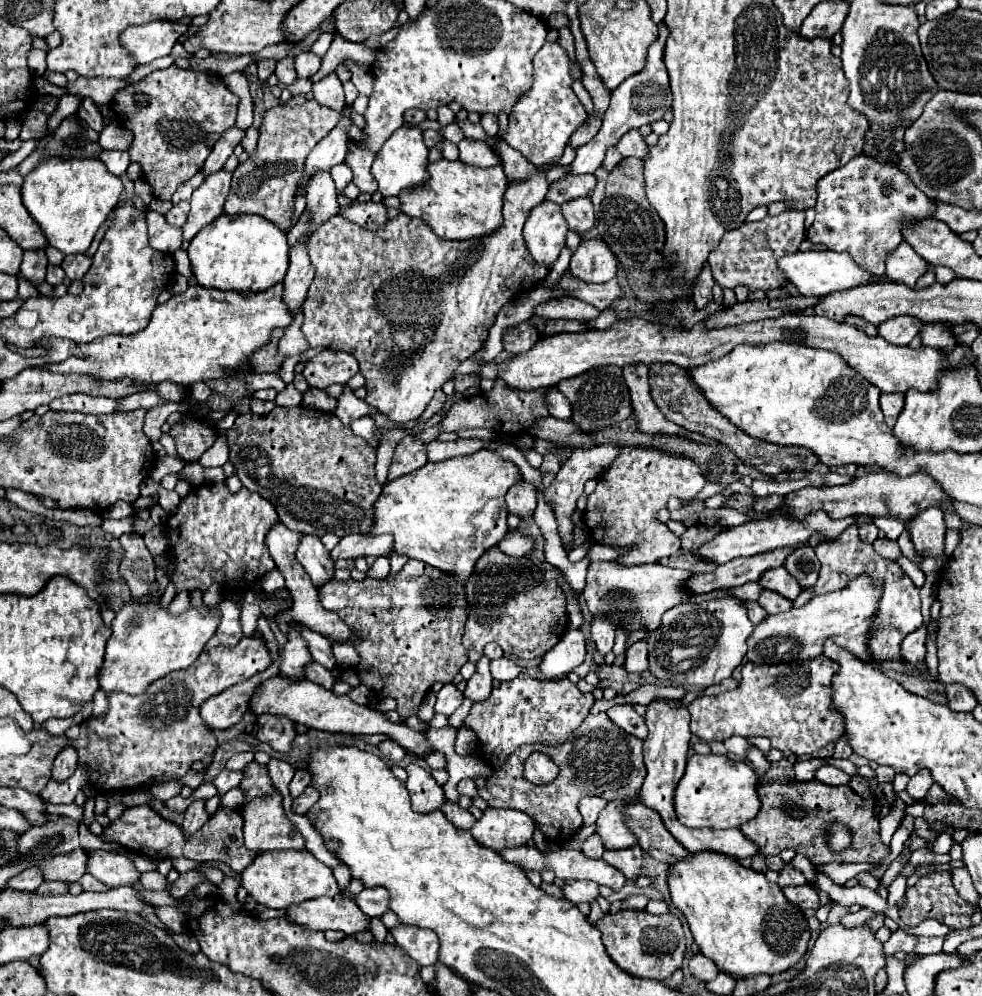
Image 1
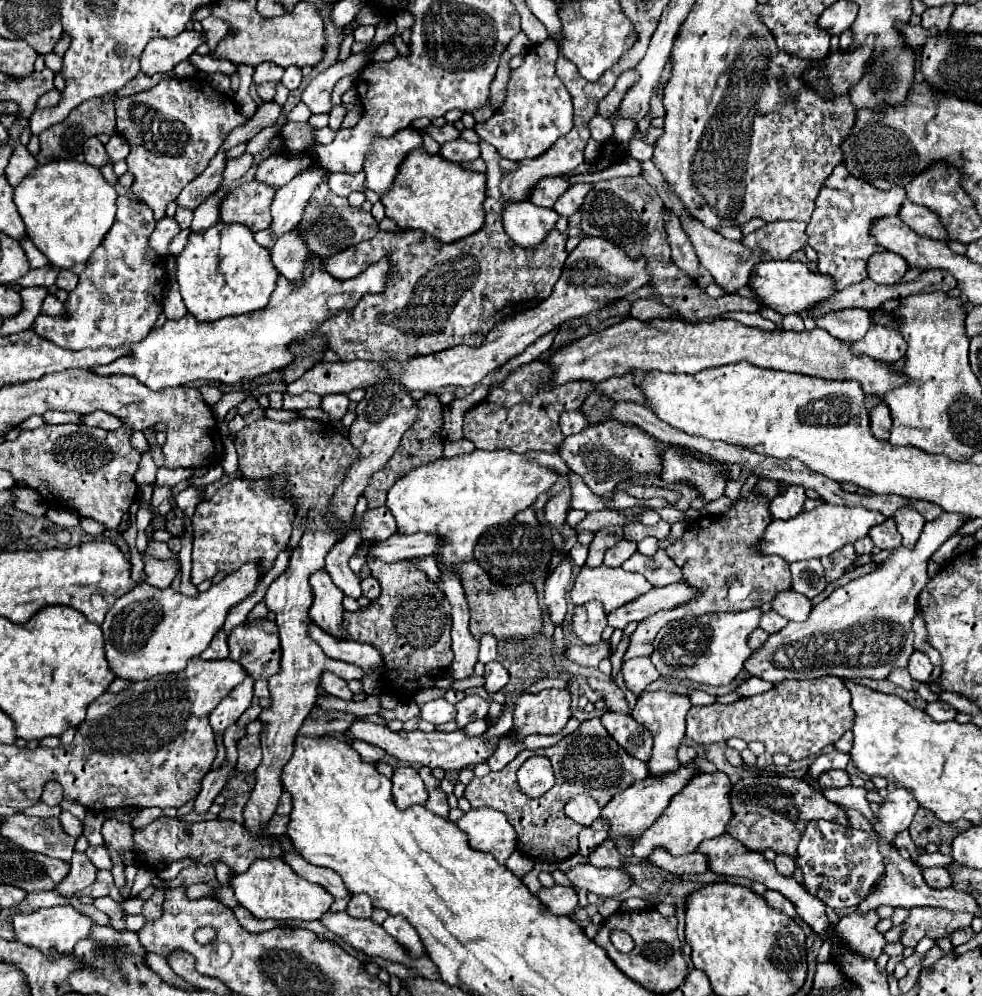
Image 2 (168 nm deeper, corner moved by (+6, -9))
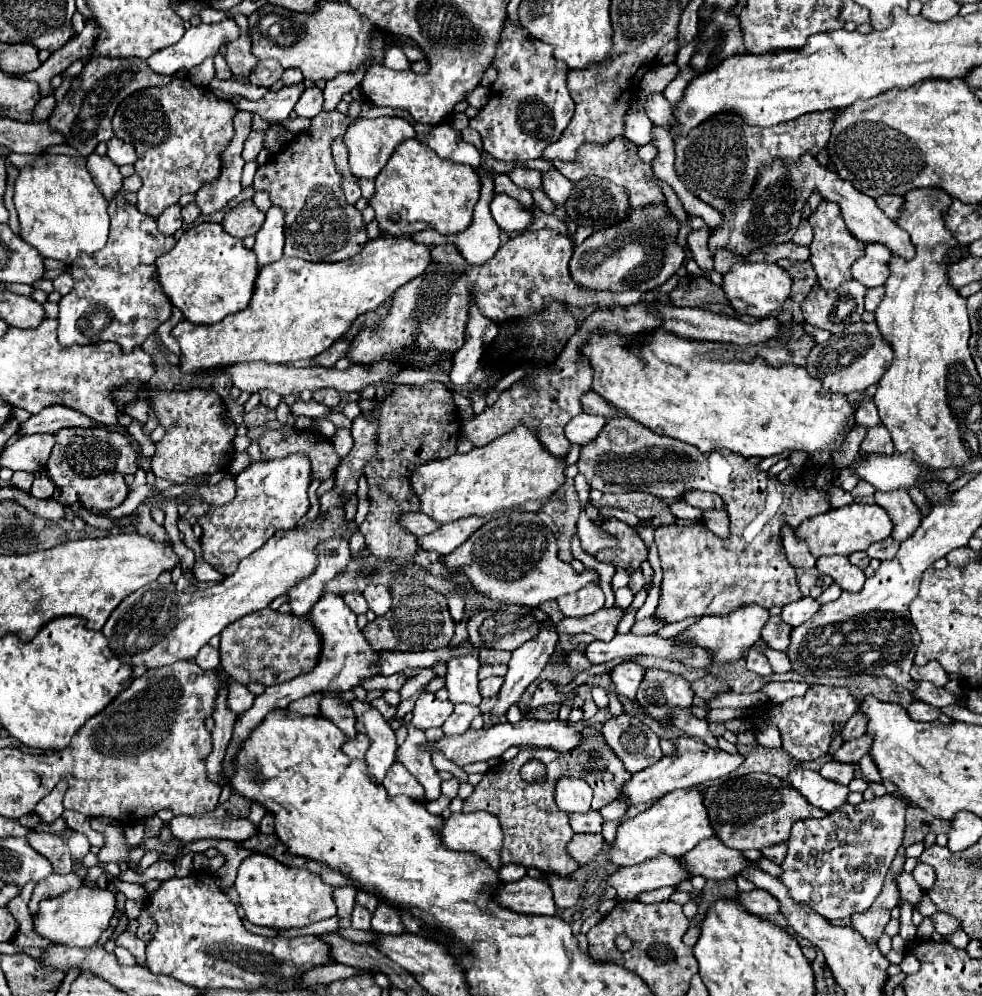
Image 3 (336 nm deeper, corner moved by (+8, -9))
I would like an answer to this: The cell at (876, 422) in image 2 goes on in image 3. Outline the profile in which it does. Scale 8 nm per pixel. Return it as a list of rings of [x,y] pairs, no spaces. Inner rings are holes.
[[[884,424],[868,428],[868,434],[860,446],[860,454],[882,454],[882,456],[892,456],[894,446],[890,440],[890,432],[884,428]]]

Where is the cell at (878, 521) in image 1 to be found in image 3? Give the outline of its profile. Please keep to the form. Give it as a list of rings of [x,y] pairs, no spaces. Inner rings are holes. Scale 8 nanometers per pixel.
[[[886,538],[886,540],[878,542],[878,544],[872,544],[872,546],[866,550],[866,554],[868,554],[868,558],[876,558],[876,560],[884,562],[884,560],[892,560],[892,558],[896,556],[898,546],[900,546],[898,542],[894,542],[892,538]]]

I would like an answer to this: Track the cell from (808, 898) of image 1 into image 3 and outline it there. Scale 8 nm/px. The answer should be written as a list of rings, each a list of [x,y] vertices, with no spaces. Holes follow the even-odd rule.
[[[754,888],[752,892],[738,892],[736,900],[744,906],[744,910],[756,916],[768,916],[768,914],[780,912],[778,900],[770,892],[760,890],[760,888]]]

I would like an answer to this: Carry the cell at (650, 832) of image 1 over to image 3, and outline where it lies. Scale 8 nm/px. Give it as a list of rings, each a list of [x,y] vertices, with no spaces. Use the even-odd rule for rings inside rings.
[[[716,836],[702,840],[684,856],[684,860],[690,864],[690,872],[694,872],[694,876],[700,874],[712,880],[736,878],[750,864],[740,850],[724,846]]]

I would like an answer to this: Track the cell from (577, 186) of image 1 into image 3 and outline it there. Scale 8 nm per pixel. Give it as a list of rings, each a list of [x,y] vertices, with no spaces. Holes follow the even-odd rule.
[[[516,166],[512,172],[508,172],[508,176],[516,186],[526,188],[526,190],[534,190],[534,188],[542,186],[542,174],[538,170]]]

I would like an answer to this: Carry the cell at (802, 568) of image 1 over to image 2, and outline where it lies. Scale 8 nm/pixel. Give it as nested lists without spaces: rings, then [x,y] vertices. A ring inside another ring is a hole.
[[[800,560],[790,564],[792,570],[792,590],[804,594],[806,598],[818,596],[826,588],[824,568],[820,560]]]

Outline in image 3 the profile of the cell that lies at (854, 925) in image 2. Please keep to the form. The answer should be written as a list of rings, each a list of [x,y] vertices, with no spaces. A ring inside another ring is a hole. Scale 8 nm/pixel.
[[[896,856],[894,858],[894,862],[892,862],[892,866],[888,870],[888,876],[886,876],[884,890],[876,898],[872,908],[868,912],[864,912],[864,914],[852,916],[852,928],[858,930],[870,942],[876,942],[882,936],[884,926],[890,922],[892,908],[900,904],[900,890],[896,886],[896,876],[898,876],[898,872],[902,872],[904,860],[906,860],[906,856]]]

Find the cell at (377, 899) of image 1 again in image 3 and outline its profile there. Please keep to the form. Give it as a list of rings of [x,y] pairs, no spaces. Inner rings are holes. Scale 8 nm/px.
[[[356,904],[354,912],[352,912],[352,928],[364,928],[364,930],[368,930],[370,928],[370,916],[372,914],[364,906]]]

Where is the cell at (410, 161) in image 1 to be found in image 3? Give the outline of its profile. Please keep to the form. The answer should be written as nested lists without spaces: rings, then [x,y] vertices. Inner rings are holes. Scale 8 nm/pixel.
[[[360,118],[358,122],[354,122],[346,136],[344,136],[344,144],[348,148],[348,164],[354,176],[362,176],[362,178],[376,178],[378,172],[382,170],[382,166],[388,162],[390,154],[394,152],[396,144],[400,144],[406,138],[414,138],[416,132],[412,128],[410,122],[402,120],[402,118]]]

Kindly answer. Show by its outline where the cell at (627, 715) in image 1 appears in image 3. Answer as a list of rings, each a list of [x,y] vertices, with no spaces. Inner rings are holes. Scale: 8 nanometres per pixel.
[[[628,714],[610,718],[604,724],[602,734],[608,746],[616,752],[616,756],[624,762],[626,770],[632,774],[648,768],[662,758],[658,736],[640,718]]]

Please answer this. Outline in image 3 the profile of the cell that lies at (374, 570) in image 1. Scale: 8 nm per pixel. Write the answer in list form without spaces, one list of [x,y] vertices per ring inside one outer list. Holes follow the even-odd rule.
[[[370,584],[364,592],[364,598],[368,600],[370,604],[370,610],[376,614],[376,616],[384,616],[390,606],[392,606],[392,596],[390,596],[390,590],[386,586],[380,586],[380,584]]]

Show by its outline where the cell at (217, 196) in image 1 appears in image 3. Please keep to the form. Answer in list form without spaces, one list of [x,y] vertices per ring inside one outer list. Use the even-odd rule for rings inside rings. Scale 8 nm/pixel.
[[[250,132],[248,140],[244,142],[244,152],[242,152],[242,158],[246,162],[250,162],[250,160],[254,160],[258,156],[258,152],[264,146],[264,136],[266,136],[266,132]]]

